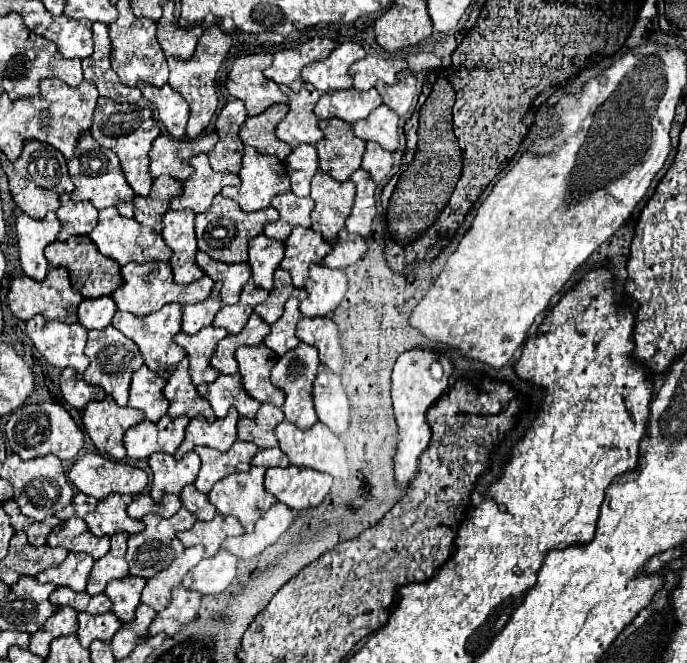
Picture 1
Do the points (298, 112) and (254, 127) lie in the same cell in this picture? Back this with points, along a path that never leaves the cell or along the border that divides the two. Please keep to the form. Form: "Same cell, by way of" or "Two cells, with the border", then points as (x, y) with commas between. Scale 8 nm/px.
Two cells, with the border (288, 104), (289, 113), (277, 124), (275, 134), (279, 140), (290, 144), (293, 148)

